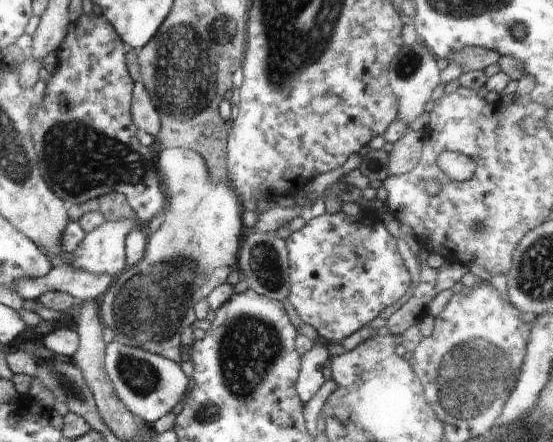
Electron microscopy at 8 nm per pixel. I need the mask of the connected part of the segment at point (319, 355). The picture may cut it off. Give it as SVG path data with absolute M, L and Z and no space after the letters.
M324 341L313 344L313 348L301 357L301 368L297 377L296 391L304 404L311 400L325 383L322 369L332 358Z

